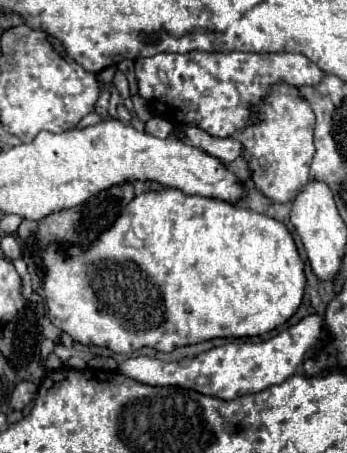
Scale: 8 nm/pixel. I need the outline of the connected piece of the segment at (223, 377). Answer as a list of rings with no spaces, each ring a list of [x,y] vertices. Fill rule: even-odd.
[[[306,316],[298,324],[258,344],[232,342],[232,344],[212,348],[192,358],[182,358],[178,362],[162,362],[150,356],[136,356],[136,358],[128,358],[120,362],[118,370],[124,376],[136,382],[148,384],[148,386],[184,386],[206,396],[234,400],[244,394],[256,394],[260,390],[266,390],[268,386],[280,384],[284,382],[284,378],[290,378],[292,374],[296,374],[306,354],[314,348],[314,344],[320,340],[322,334],[324,334],[322,316]]]

